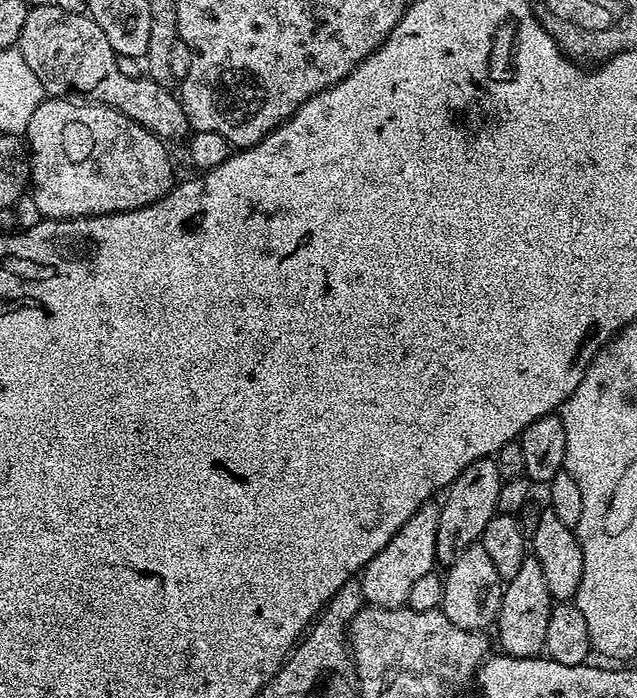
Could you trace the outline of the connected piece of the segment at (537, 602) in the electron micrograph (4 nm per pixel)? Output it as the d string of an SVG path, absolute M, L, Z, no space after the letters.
M525 555L522 566L518 566L518 574L507 580L502 594L500 613L496 615L494 633L500 639L499 651L505 656L514 658L530 658L544 652L546 642L546 622L550 622L550 614L554 601L550 590L546 590L546 578L542 575L542 566L536 557Z

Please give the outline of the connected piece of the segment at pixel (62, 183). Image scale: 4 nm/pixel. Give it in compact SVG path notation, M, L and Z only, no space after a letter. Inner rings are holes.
M45 98L30 118L26 140L30 145L30 195L49 220L138 210L158 202L174 187L165 141L104 104Z

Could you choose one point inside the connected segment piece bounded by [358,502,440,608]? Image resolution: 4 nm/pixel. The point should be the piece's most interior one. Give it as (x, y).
(386, 581)

